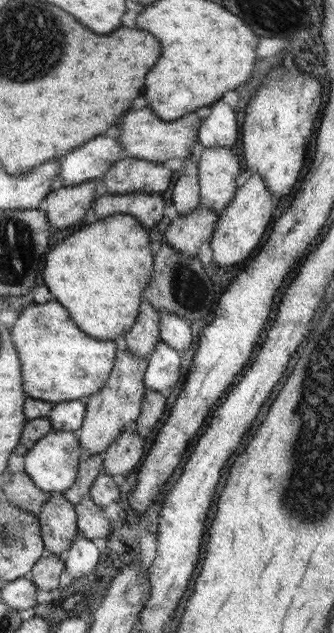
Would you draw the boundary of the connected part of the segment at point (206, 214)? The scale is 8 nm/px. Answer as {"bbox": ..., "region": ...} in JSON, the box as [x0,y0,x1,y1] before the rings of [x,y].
{"bbox":[165,205,218,256],"region":[[[198,205],[198,208],[171,220],[165,229],[166,243],[180,254],[198,256],[202,243],[210,243],[218,218],[214,210]]]}

